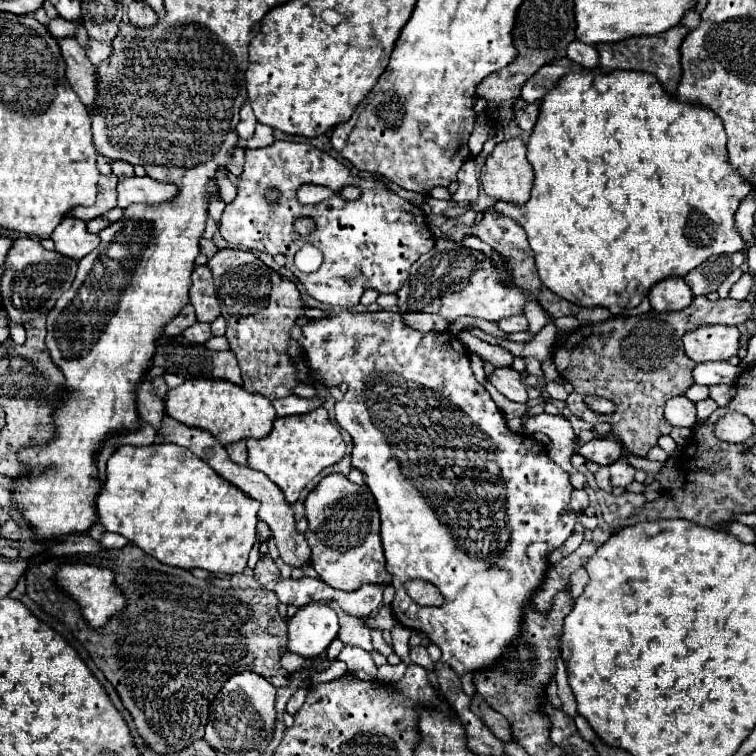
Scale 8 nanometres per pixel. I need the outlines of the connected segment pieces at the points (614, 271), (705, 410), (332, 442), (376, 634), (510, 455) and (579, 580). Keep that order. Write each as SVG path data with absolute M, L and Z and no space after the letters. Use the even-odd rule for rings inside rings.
M583 69L579 73L569 73L561 77L557 85L541 99L539 117L527 143L527 159L535 169L535 183L531 189L531 199L523 207L497 201L493 205L493 213L497 211L497 215L511 217L525 229L529 237L529 245L535 251L535 263L537 263L537 271L539 271L543 285L547 285L559 297L579 303L581 307L603 305L613 315L619 315L627 309L637 307L641 299L647 297L651 285L655 285L657 281L665 277L685 277L691 269L701 265L711 255L747 251L747 243L735 231L733 215L739 203L749 195L751 185L747 185L747 181L731 173L731 167L727 165L725 143L727 143L727 135L723 129L723 121L715 117L711 107L701 105L701 103L681 103L679 99L669 95L659 85L655 75L649 75L643 71L601 73L599 69Z
M703 399L703 401L697 401L695 407L697 407L697 421L695 421L695 425L699 425L701 421L705 421L717 409L717 403L713 399Z
M323 407L305 413L305 415L289 415L277 417L273 429L263 439L247 439L249 459L247 465L255 471L265 473L283 493L289 505L299 499L301 489L325 467L335 465L345 455L345 443L335 425L329 423L327 411Z
M371 629L371 635L373 635L373 647L375 647L379 653L383 653L385 657L393 653L393 649L385 643L385 639L383 639L383 635L381 635L379 629Z
M379 311L379 313L331 313L325 319L313 319L309 325L303 327L301 347L305 351L307 363L311 365L317 379L321 379L325 385L341 385L347 383L345 401L337 403L337 423L351 435L353 439L353 451L351 451L351 463L365 475L365 483L375 495L379 513L381 513L381 541L385 549L387 559L387 571L393 577L393 585L397 589L395 599L391 603L393 613L397 621L403 627L409 627L413 631L425 633L431 643L435 643L441 649L441 661L447 663L459 677L463 675L475 675L477 671L491 671L507 653L509 647L521 637L523 633L523 619L525 619L525 607L531 603L533 595L541 589L547 571L551 567L549 553L561 547L573 533L577 515L573 511L567 511L571 493L575 487L569 481L569 475L559 469L547 455L545 445L531 439L521 437L519 433L513 433L507 429L505 417L487 393L483 385L479 385L471 373L469 357L463 343L451 335L451 333L421 333L403 323L399 319L399 313L395 311ZM411 579L421 579L427 583L433 583L441 595L443 603L439 607L423 607L417 605L405 589L405 583Z
M579 569L579 571L575 571L575 573L571 575L569 587L567 587L567 593L571 595L571 599L577 599L577 597L583 593L587 581L589 581L589 577L587 577L587 571L585 571L585 569Z

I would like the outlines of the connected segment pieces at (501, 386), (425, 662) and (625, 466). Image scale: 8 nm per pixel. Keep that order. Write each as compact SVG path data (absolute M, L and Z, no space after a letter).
M511 365L495 367L489 377L489 383L507 399L517 401L517 403L527 403L527 391L523 387L523 373L513 369Z
M419 645L419 647L411 647L409 657L411 657L413 663L417 663L417 665L421 665L421 667L425 667L425 669L431 669L431 665L433 665L433 661L429 659L427 649L425 649L423 645Z
M623 457L617 459L613 465L611 465L611 485L613 487L627 487L629 483L633 483L635 475L635 467L631 467Z

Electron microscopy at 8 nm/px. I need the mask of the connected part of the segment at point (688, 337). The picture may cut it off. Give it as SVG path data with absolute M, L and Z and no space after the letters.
M699 325L685 333L685 353L695 363L727 361L737 355L739 335L735 325Z

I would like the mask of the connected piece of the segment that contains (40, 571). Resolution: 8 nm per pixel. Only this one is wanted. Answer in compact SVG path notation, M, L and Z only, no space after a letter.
M129 543L123 549L109 549L107 557L99 555L75 555L71 561L83 559L89 565L99 565L115 575L117 589L123 591L127 605L109 617L107 625L101 629L93 629L75 599L65 595L57 585L57 569L63 567L69 559L49 559L35 563L25 573L27 589L31 591L31 599L39 603L47 613L61 619L73 635L83 643L89 651L97 667L105 673L105 677L119 691L123 705L129 709L135 727L147 745L159 753L179 753L187 745L203 739L209 703L215 693L223 687L223 681L239 671L255 671L271 681L275 687L283 687L287 683L287 671L279 665L279 649L287 643L287 623L279 617L277 605L279 599L269 589L215 589L207 581L195 579L189 571L165 565L155 557L147 555L137 545Z

